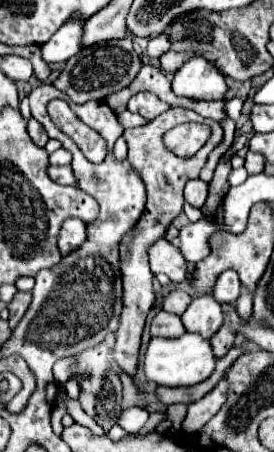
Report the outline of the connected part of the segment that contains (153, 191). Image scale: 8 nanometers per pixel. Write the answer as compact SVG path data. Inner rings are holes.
M170 107L168 111L164 111L160 117L156 117L154 121L142 125L142 127L134 127L134 129L126 129L122 135L128 143L130 149L130 165L132 169L136 169L146 185L146 193L148 193L148 203L144 209L144 215L140 217L138 225L134 225L134 229L130 229L130 233L126 233L126 237L122 239L120 245L120 269L122 269L122 283L124 283L124 309L120 315L120 327L116 331L116 345L114 345L114 359L118 361L118 365L122 367L122 371L126 371L128 375L134 375L136 371L136 363L138 363L138 351L140 351L140 339L142 339L142 329L146 323L146 317L154 305L154 289L152 289L152 271L150 271L150 263L148 263L148 249L152 243L156 243L158 239L164 237L168 225L180 215L182 205L184 205L184 185L190 179L196 179L202 171L202 167L206 165L208 153L218 145L218 141L222 141L222 129L218 121L212 119L204 119L198 113L190 111L190 109L182 109L182 107ZM186 121L196 121L196 123L204 123L212 129L210 139L206 141L206 145L192 157L178 157L176 153L172 153L170 149L166 149L166 145L162 143L162 137L168 129L186 123Z

